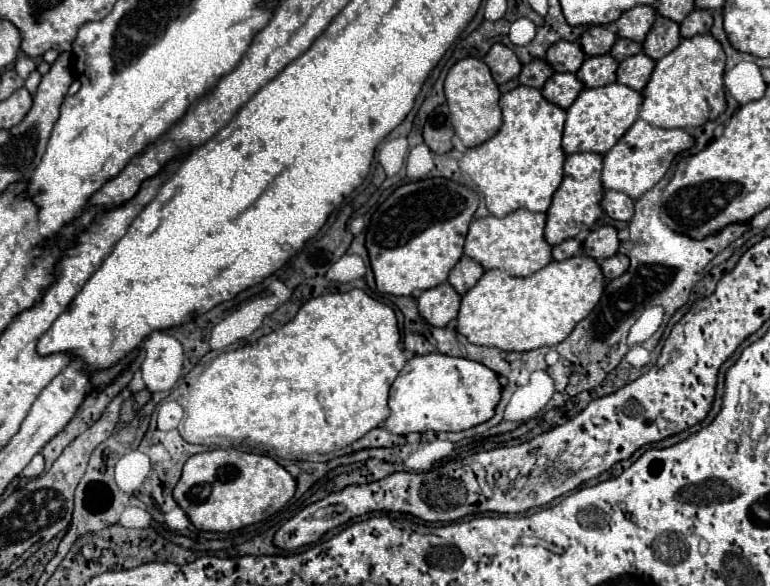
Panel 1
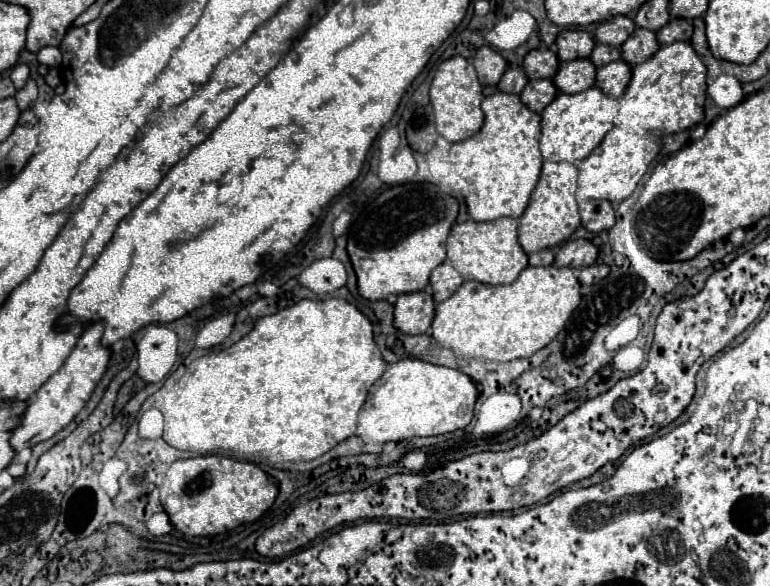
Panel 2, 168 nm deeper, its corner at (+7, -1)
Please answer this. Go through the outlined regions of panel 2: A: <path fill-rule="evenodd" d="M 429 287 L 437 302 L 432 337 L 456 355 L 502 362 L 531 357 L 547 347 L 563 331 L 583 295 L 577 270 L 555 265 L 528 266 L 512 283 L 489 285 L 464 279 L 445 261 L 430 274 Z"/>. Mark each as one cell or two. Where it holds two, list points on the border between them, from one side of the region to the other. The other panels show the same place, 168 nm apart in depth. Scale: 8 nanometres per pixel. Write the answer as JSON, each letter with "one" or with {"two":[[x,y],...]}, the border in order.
{"A":{"two":[[465,279],[454,292],[437,303]]}}

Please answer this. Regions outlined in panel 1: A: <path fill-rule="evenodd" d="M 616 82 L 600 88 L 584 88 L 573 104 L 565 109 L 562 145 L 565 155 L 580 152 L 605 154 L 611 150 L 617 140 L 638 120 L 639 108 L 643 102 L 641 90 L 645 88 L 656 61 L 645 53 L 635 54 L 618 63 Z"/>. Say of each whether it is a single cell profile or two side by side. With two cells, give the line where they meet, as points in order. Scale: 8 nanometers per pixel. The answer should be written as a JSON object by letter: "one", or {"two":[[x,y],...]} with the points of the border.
{"A":{"two":[[616,82],[628,85],[639,93]]}}

